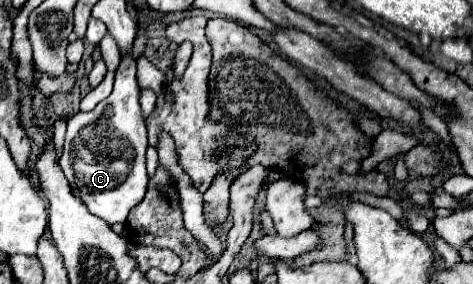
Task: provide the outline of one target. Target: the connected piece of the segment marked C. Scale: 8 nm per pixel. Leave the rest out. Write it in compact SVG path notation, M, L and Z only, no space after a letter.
M122 55L116 71L114 91L88 113L76 113L68 119L68 131L60 167L70 181L72 193L80 197L90 213L106 223L126 223L130 209L142 201L148 185L146 175L146 125L138 103L136 61Z

